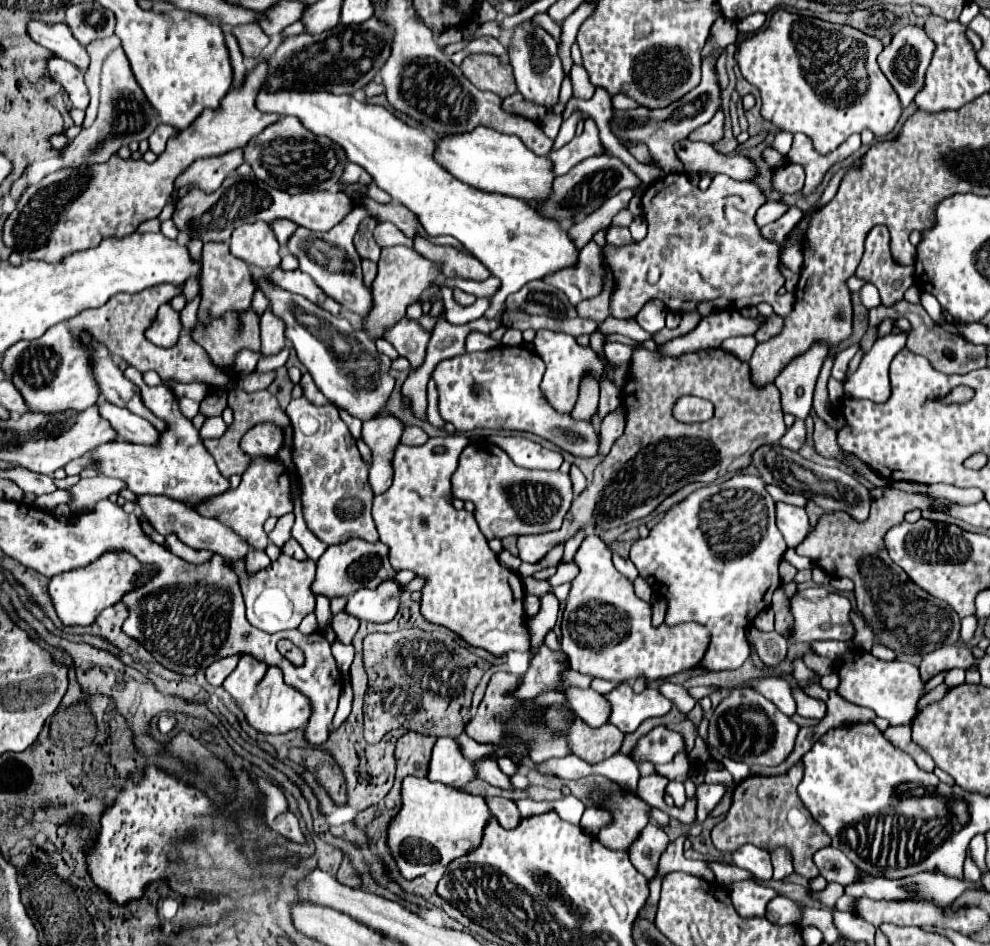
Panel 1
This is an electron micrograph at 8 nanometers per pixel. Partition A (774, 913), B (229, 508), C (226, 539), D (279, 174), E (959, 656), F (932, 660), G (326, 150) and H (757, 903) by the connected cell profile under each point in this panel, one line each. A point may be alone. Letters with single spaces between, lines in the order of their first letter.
A
B
C
D G
E F
H

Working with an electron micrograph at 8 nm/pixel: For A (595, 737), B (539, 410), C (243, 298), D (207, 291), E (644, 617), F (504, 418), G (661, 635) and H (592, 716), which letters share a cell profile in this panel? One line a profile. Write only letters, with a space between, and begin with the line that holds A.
A
B F
C D
E G
H

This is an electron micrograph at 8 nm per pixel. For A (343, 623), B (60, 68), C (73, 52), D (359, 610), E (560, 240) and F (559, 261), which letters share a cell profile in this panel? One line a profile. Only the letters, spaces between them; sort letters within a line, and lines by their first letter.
A
B
C
D
E F

